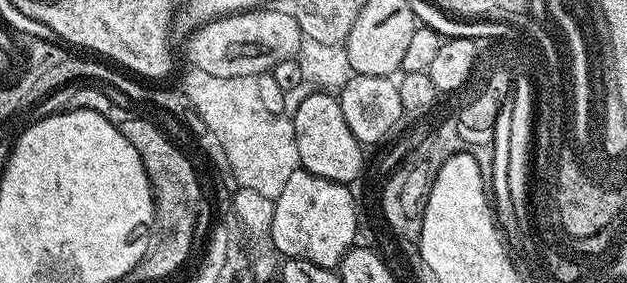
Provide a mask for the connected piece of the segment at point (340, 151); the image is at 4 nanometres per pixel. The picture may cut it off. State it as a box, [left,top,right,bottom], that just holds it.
[292,91,364,185]

